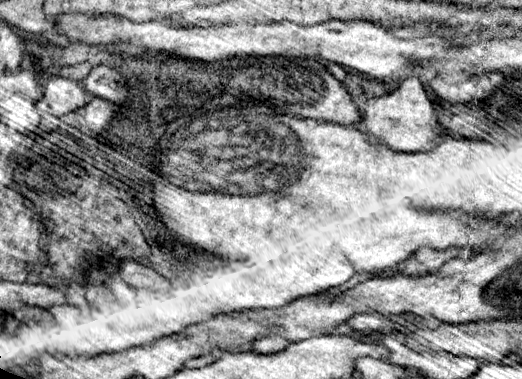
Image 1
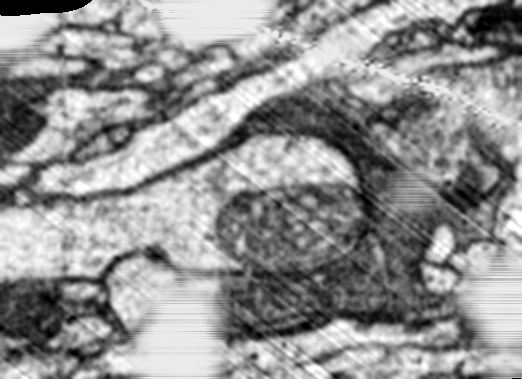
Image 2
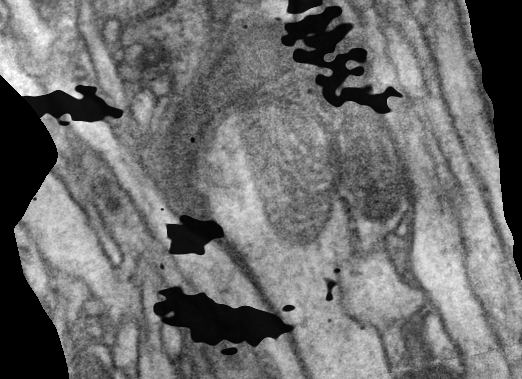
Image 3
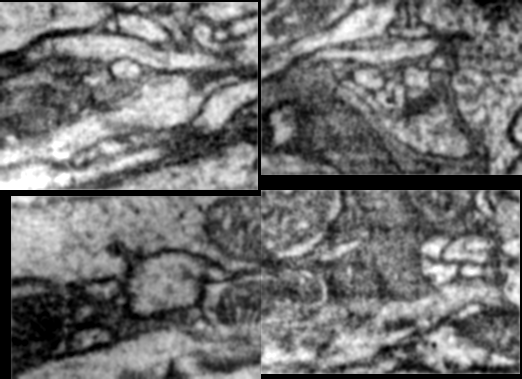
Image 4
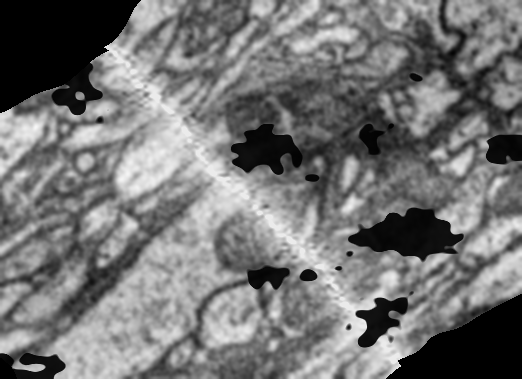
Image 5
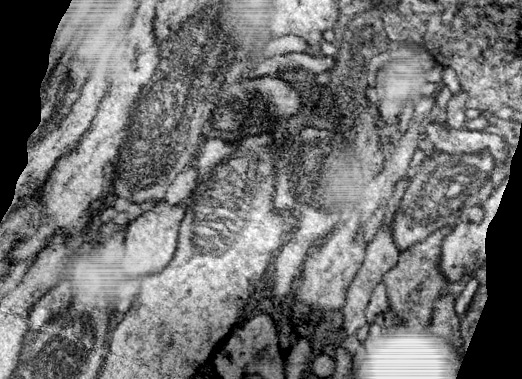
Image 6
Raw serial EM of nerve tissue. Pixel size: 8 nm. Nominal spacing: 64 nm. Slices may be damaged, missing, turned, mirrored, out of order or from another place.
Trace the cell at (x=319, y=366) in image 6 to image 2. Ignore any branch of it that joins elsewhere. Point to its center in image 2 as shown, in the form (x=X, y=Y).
(x=145, y=75)

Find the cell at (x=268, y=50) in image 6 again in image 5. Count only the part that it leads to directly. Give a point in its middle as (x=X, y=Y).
(x=383, y=97)

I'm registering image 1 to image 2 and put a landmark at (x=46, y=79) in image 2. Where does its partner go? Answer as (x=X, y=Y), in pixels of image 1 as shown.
(x=472, y=332)

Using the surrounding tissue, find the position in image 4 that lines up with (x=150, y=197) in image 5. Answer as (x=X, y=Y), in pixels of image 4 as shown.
(x=157, y=132)

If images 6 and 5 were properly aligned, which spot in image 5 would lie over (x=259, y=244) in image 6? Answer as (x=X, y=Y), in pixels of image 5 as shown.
(x=216, y=203)

